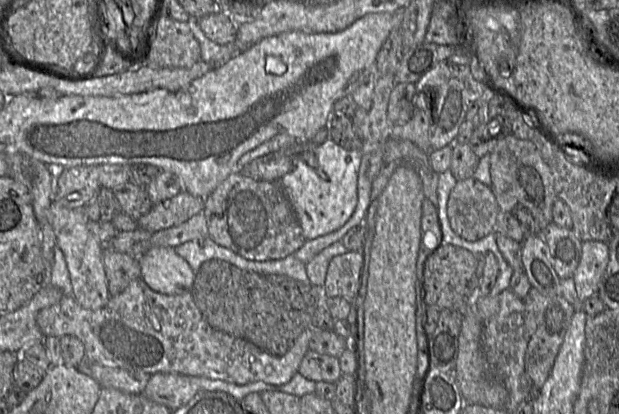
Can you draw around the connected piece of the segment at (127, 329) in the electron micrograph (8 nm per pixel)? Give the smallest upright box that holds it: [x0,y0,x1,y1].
[36,278,312,385]

